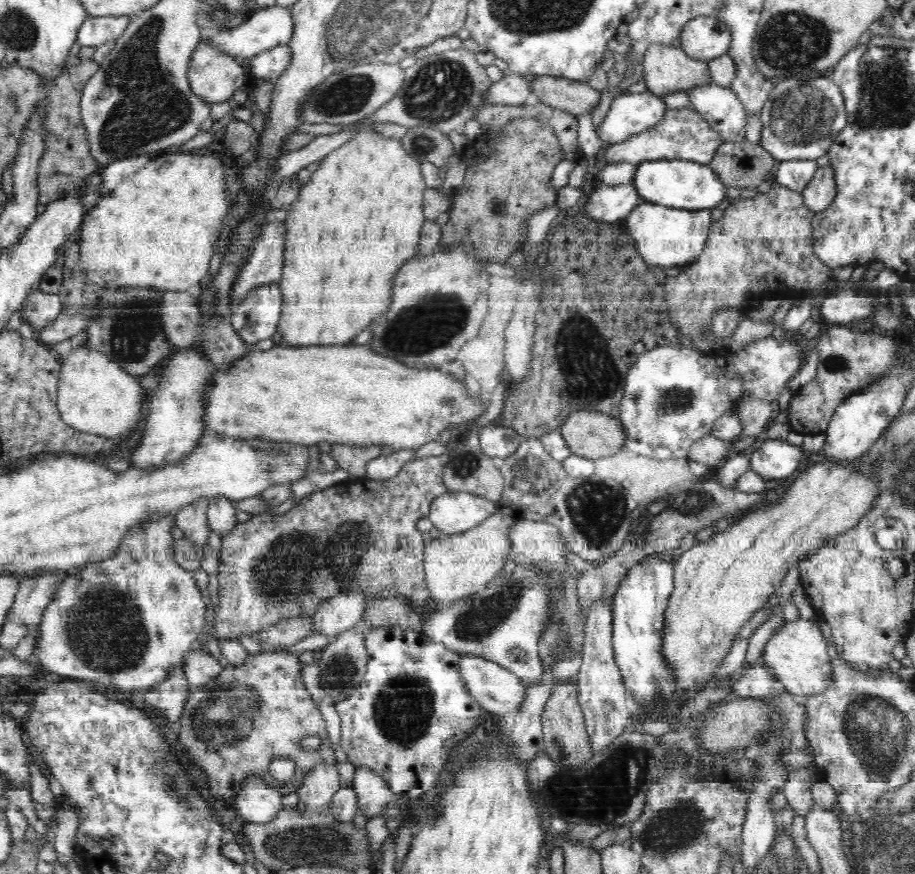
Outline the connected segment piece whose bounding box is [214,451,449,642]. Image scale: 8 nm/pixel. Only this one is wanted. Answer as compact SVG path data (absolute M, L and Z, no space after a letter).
M443 451L440 456L431 456L426 458L412 458L405 462L401 470L388 478L387 480L375 480L374 483L370 483L366 479L350 479L346 481L334 483L333 485L326 487L323 490L310 490L310 494L306 494L299 504L292 507L284 514L269 514L263 513L262 515L252 515L251 518L243 523L236 522L234 527L230 531L224 533L222 537L222 555L219 559L219 598L220 603L215 609L214 619L214 638L217 641L225 639L239 640L242 634L252 635L259 633L262 630L266 631L268 628L275 626L282 620L289 620L297 617L314 617L314 613L321 606L322 602L328 599L332 599L337 595L369 595L378 596L380 592L388 590L392 596L402 598L409 604L416 602L418 607L425 604L426 600L430 599L430 593L426 585L426 572L423 564L424 557L424 541L422 541L422 533L416 527L416 522L420 518L429 516L429 508L432 501L441 494L444 494L447 490L443 481L443 470L447 465L449 455Z

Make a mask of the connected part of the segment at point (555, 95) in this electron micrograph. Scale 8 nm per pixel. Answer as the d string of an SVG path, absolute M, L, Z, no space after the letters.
M552 75L536 76L535 80L530 82L530 90L533 93L534 101L569 112L576 119L580 116L590 115L598 106L601 97L601 92L591 88L588 83L572 81L563 77L556 78Z

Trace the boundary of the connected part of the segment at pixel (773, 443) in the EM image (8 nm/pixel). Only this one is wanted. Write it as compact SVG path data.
M767 439L750 450L750 468L764 480L786 478L800 466L802 448L786 440Z

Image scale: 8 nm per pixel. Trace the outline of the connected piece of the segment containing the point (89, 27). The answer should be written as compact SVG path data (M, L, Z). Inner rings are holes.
M88 15L77 32L80 46L93 46L115 41L125 30L131 16L92 16Z

